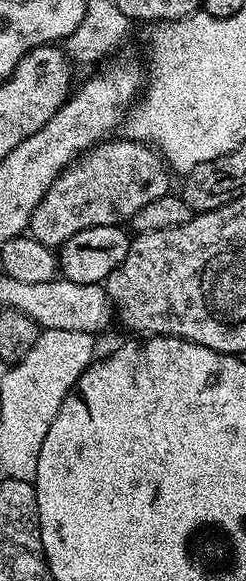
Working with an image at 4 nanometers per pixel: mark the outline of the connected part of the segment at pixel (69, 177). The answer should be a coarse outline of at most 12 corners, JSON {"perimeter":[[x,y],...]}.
{"perimeter":[[107,139],[52,182],[29,235],[57,250],[171,191],[149,144]]}

